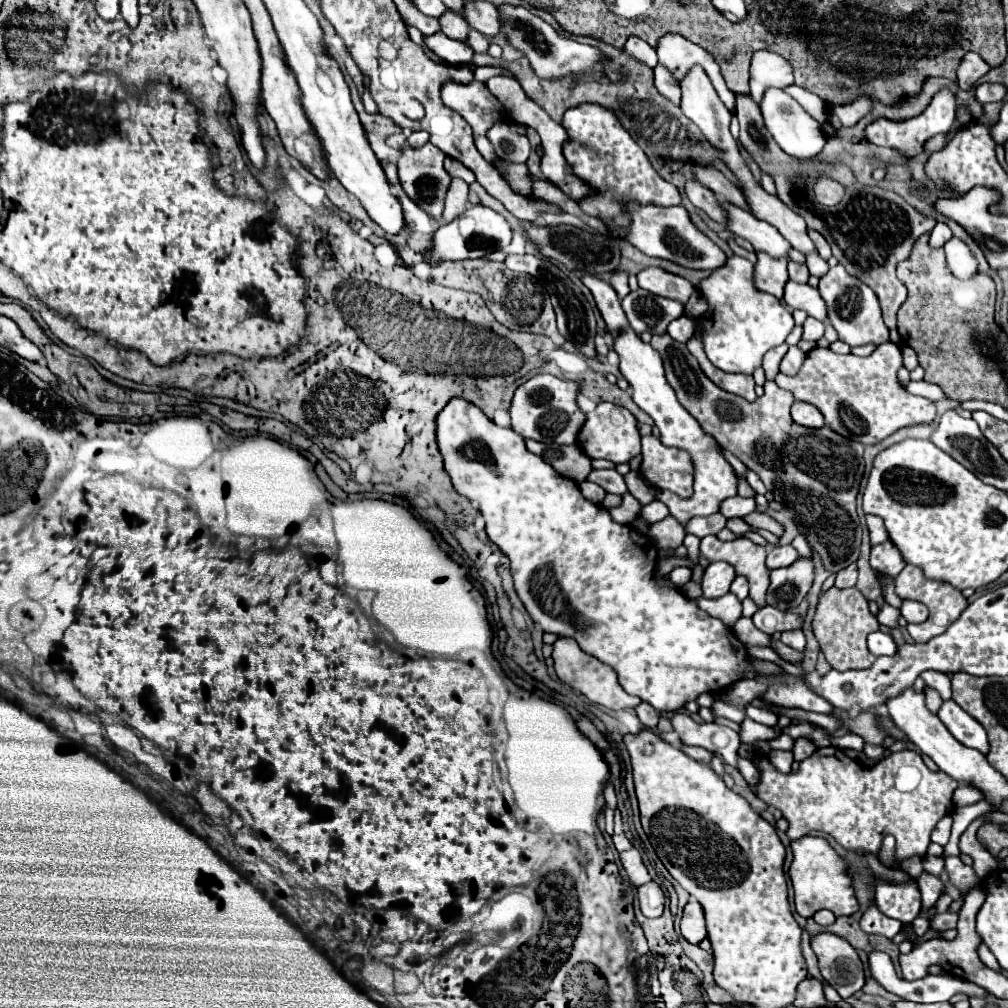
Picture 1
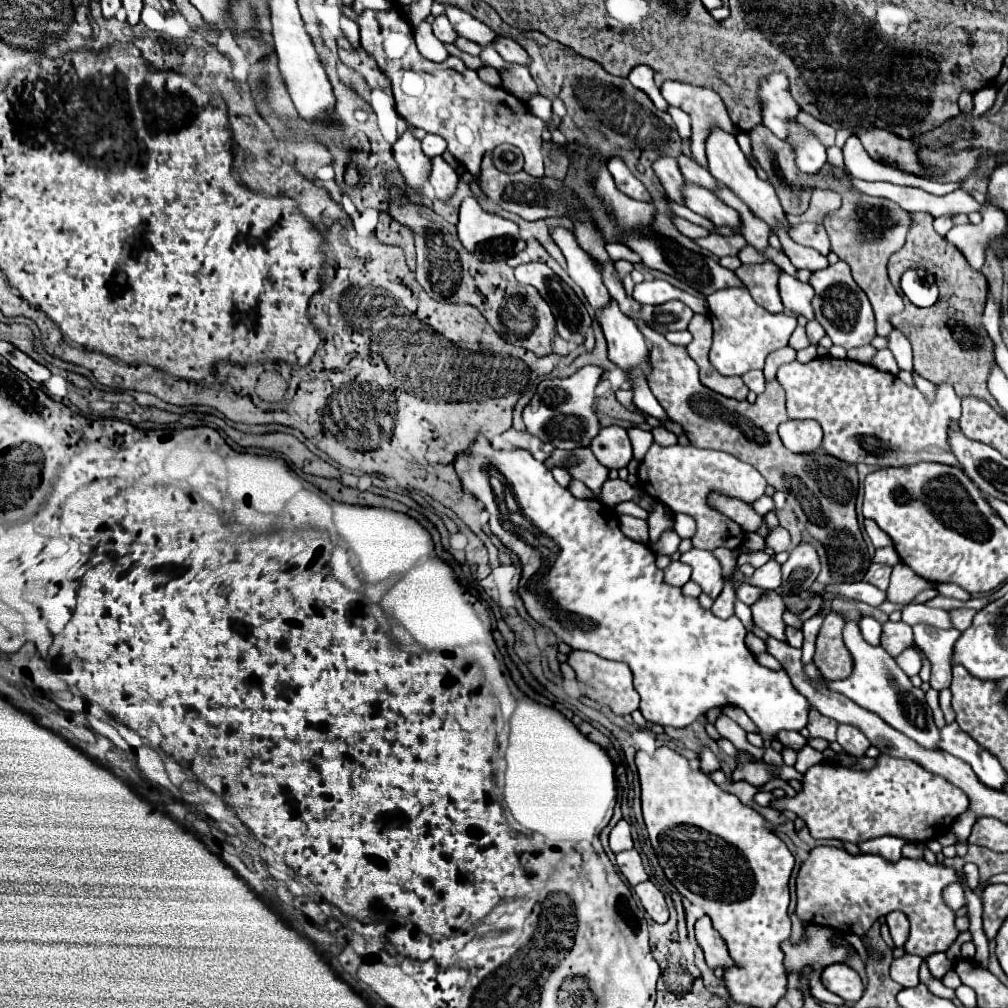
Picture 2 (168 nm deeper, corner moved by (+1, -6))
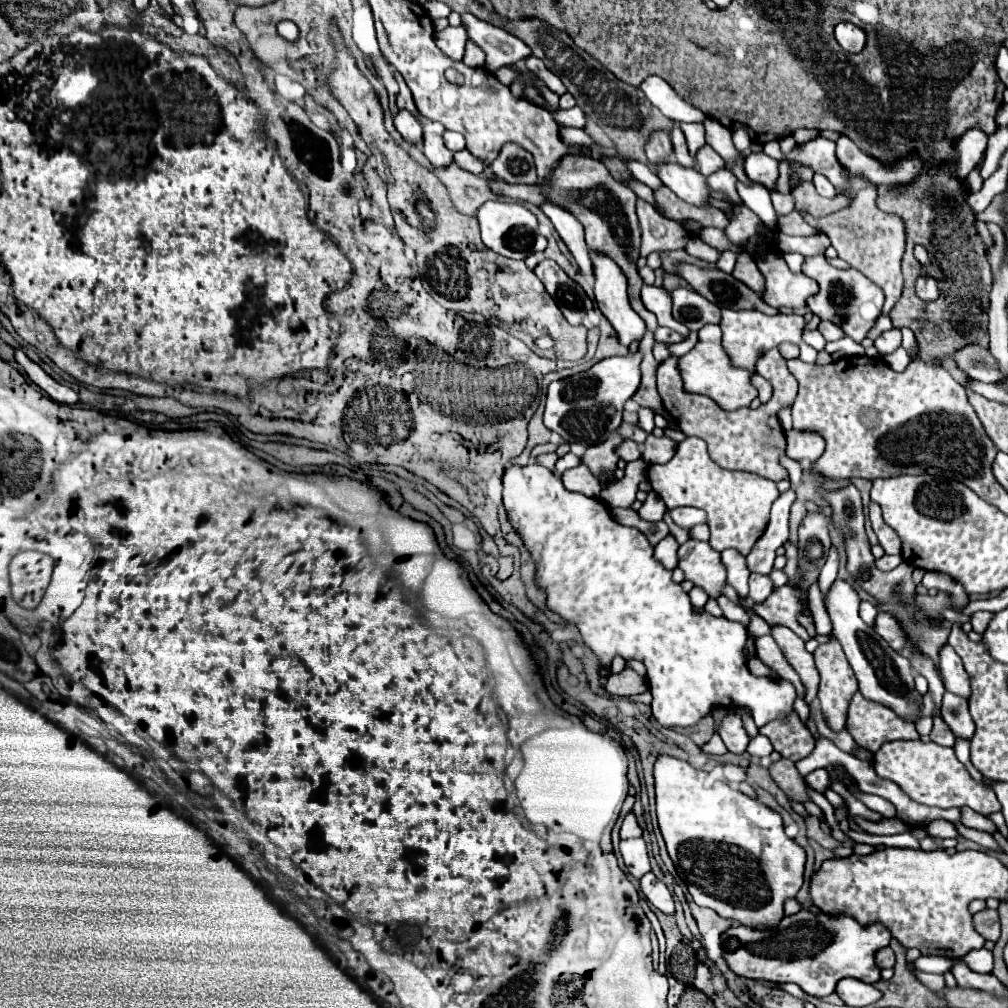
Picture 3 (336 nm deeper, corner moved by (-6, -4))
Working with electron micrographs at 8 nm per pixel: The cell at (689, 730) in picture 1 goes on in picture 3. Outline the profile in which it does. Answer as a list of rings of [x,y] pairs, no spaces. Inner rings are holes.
[[[726,764],[724,766],[724,778],[730,784],[740,784],[746,780],[746,774],[744,774],[744,768],[740,768],[736,764]]]

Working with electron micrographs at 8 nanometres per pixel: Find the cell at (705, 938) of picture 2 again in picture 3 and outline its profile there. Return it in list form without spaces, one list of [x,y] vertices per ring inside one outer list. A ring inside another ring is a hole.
[[[810,910],[782,918],[774,930],[732,926],[722,936],[724,958],[738,976],[766,982],[792,982],[816,998],[832,994],[836,982],[842,978],[856,978],[866,984],[878,982],[880,968],[876,966],[874,956],[880,948],[886,948],[890,940],[890,930],[878,922],[862,926],[854,916],[814,914]]]

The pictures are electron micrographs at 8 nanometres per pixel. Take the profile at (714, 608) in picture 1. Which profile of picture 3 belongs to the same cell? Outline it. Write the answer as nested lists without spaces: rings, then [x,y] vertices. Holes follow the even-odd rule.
[[[724,596],[716,598],[716,602],[718,602],[718,606],[722,608],[724,616],[726,616],[726,618],[730,618],[732,622],[742,622],[742,626],[748,626],[748,624],[750,624],[750,616],[746,614],[746,610],[744,610],[740,604],[730,602],[730,600],[728,600],[728,598],[724,598]]]

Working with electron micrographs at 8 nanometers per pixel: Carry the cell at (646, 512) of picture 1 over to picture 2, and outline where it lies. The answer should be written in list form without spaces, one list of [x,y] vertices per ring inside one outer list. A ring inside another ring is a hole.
[[[621,516],[619,518],[619,524],[621,524],[621,532],[625,536],[629,536],[631,540],[635,542],[649,542],[649,536],[647,536],[647,520],[639,520],[639,518],[631,518],[631,516]]]

